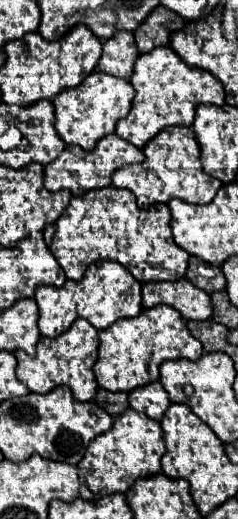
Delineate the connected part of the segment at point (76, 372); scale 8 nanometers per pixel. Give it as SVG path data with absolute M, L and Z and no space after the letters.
M77 318L77 322L61 336L57 338L41 338L37 344L35 356L29 356L23 350L17 350L17 378L37 394L47 394L55 386L69 386L77 400L89 402L97 394L97 380L93 376L93 364L97 360L97 348L99 348L99 332L83 318Z

